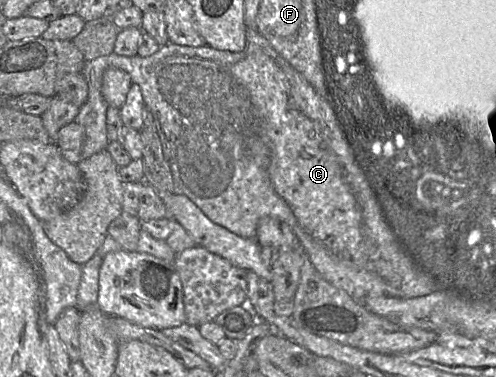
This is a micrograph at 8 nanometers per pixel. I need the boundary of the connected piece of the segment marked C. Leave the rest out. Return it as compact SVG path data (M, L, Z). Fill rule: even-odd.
M246 29L246 47L241 52L221 51L207 45L189 47L168 43L161 46L156 53L149 57L143 58L138 55L124 57L112 53L86 61L81 74L88 84L88 99L79 108L74 120L75 123L81 124L85 129L82 158L107 150L110 142L106 123L109 105L101 93L103 74L109 68L118 68L127 72L131 77L132 83L140 87L145 106L153 114L157 134L163 147L163 154L173 176L175 193L185 195L215 224L240 237L256 239L257 227L262 218L269 216L285 222L291 227L304 248L310 263L323 279L331 285L344 290L356 303L363 306L365 306L366 297L388 296L408 299L425 296L441 289L436 280L424 271L404 250L387 223L376 196L354 160L346 135L336 119L328 98L321 96L305 77L283 59L256 30Z

